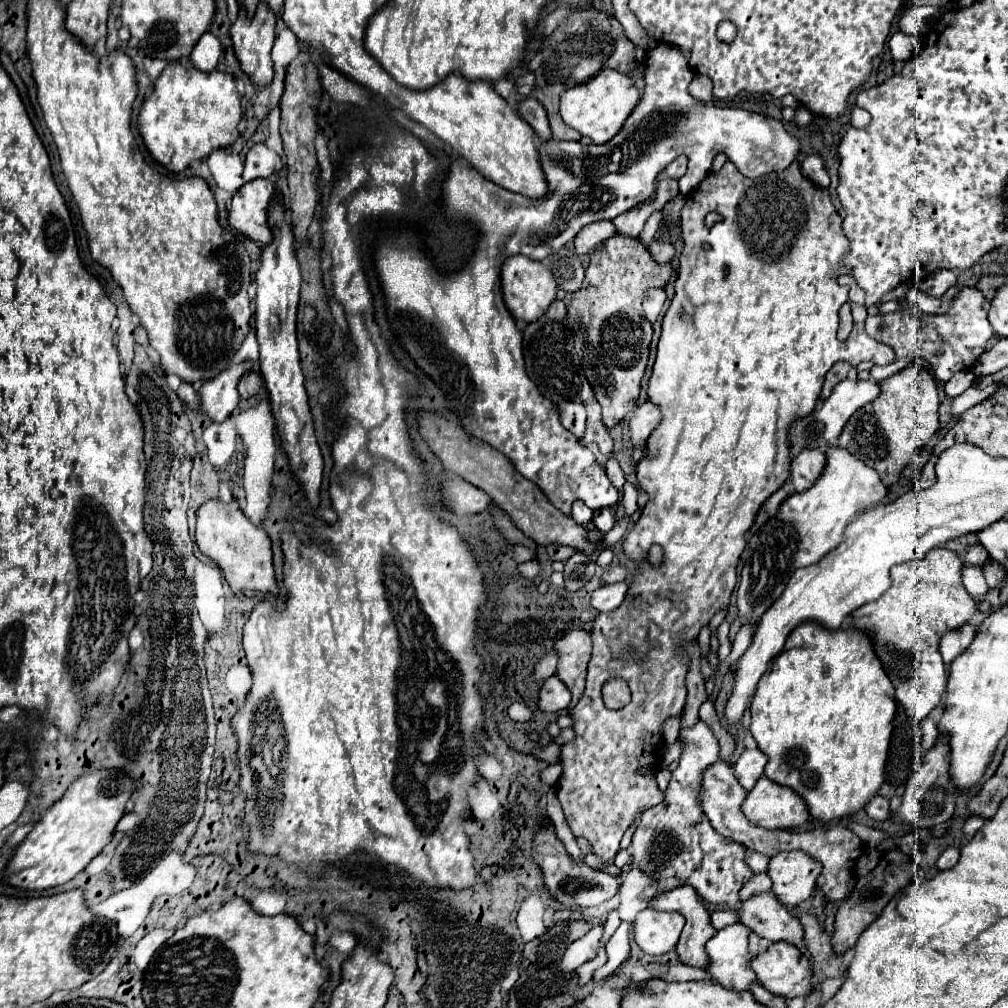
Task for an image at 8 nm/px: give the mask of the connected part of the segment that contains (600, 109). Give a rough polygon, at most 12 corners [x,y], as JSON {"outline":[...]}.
{"outline":[[605,68],[561,94],[561,118],[609,142],[639,102],[633,80]]}

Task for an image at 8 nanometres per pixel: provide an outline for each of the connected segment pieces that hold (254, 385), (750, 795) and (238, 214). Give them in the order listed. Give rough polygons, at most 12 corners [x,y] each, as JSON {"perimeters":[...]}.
{"perimeters":[[[249,370],[239,380],[241,396],[255,396],[261,386],[261,374]],[[761,776],[741,806],[753,826],[793,830],[809,818],[791,788]],[[243,184],[231,200],[229,226],[269,244],[267,206],[275,184]]]}

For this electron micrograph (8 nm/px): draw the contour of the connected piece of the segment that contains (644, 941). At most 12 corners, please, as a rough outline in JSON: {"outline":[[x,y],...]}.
{"outline":[[645,908],[633,922],[645,954],[675,948],[685,926],[681,912]]}

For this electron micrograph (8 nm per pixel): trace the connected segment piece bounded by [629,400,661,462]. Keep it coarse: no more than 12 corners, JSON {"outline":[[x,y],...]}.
{"outline":[[651,400],[635,410],[629,434],[633,462],[643,458],[641,446],[661,422],[661,408]]}

